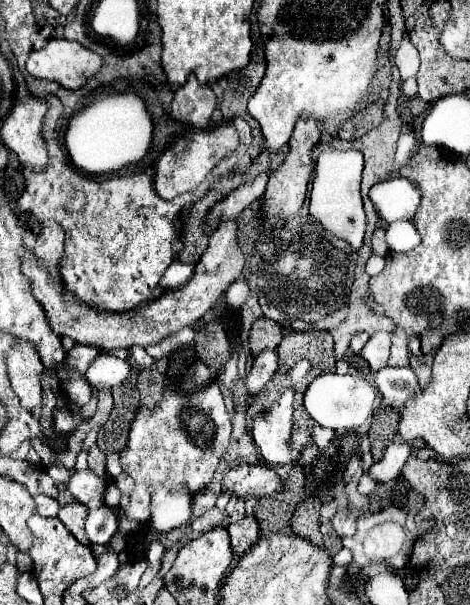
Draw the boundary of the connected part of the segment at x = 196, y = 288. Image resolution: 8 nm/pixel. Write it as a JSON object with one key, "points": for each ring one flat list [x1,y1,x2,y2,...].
{"points":[[219,221,217,229,209,237,209,247,201,255,189,285,181,287,179,291,167,291,159,299,149,301,149,305,141,305,141,309,129,313,105,313,97,307,81,303,73,293,69,293,63,281,51,275,47,267,41,267,41,261,37,261,37,257,31,255,31,251,25,251,21,255,21,269,31,279,33,297,43,305,51,329,57,335,71,337,81,345,95,345,101,351,113,351,119,347,131,349,133,345,147,347,187,325,195,325,215,305,215,301,225,293,225,289,239,279,243,265,245,257,237,243,237,223]]}

